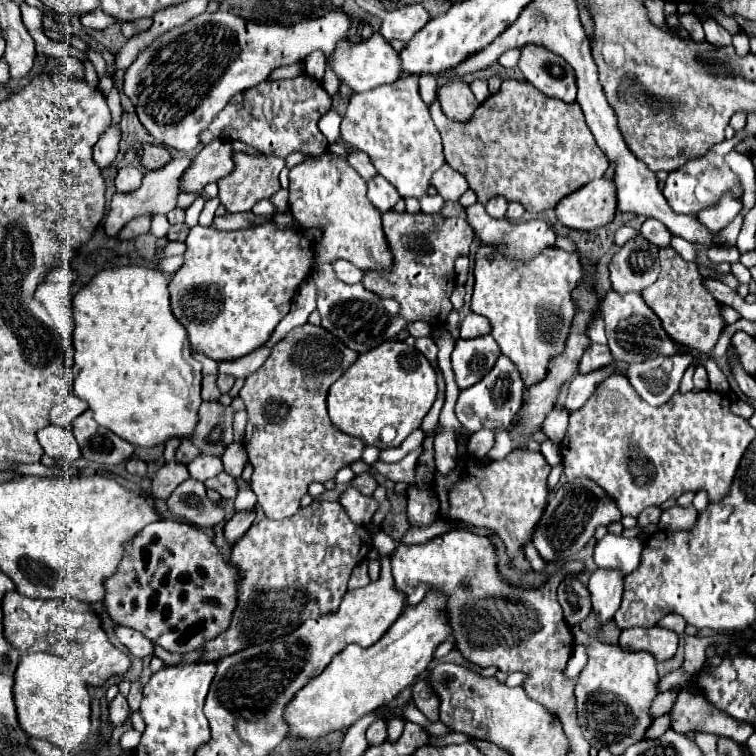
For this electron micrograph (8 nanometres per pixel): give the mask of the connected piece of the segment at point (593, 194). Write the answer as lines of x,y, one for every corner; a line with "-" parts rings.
596,179
586,183
578,191
570,193
556,205
556,219
576,231
592,231
608,225
616,213
614,183

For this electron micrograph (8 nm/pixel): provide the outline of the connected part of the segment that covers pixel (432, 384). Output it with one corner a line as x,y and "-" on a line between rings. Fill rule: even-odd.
386,341
362,353
344,371
344,375
330,387
326,403
330,421
340,431
360,437
366,445
385,449
398,447
422,425
424,415
436,401
436,393
436,371
430,361
408,343

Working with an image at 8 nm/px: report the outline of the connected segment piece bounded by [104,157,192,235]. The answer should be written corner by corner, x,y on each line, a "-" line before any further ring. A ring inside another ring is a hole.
176,157
172,159
166,167
156,169
156,171
148,171
142,179
142,185
132,191
132,193
114,193
112,197
112,205
110,205
110,213
106,217
106,233
108,235
116,235
130,219
138,217
138,215
146,215
146,213
168,213
174,209
176,205
176,197
178,197
178,177
184,173
186,165
190,165
190,157

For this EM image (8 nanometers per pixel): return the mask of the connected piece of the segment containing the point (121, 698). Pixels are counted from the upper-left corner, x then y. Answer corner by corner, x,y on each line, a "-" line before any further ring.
118,693
118,695
112,699
112,703
110,703
110,721
112,721
112,725
124,723
130,713
132,713
132,711
130,711
130,707
128,707
126,695

